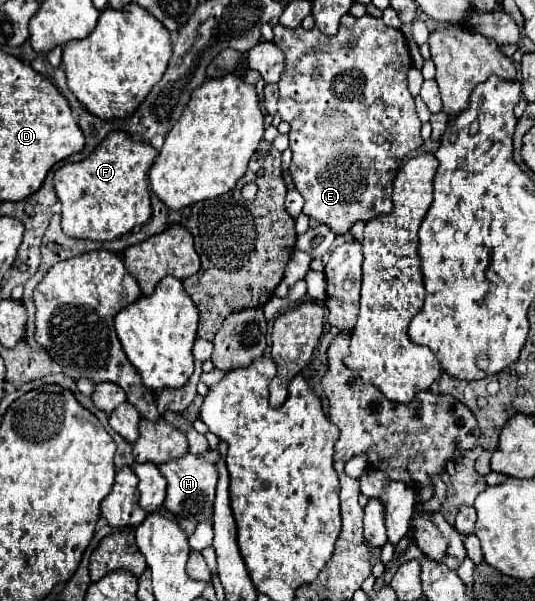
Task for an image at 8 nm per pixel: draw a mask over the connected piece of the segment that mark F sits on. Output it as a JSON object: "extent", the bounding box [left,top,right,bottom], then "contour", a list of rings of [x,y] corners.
{"extent":[55,131,157,241],"contour":[[[111,131],[87,159],[79,163],[61,165],[55,171],[55,191],[63,205],[63,213],[61,213],[63,233],[75,239],[111,241],[147,223],[147,219],[151,217],[147,171],[151,169],[155,157],[157,157],[157,151],[147,141],[133,141],[125,131]]]}

